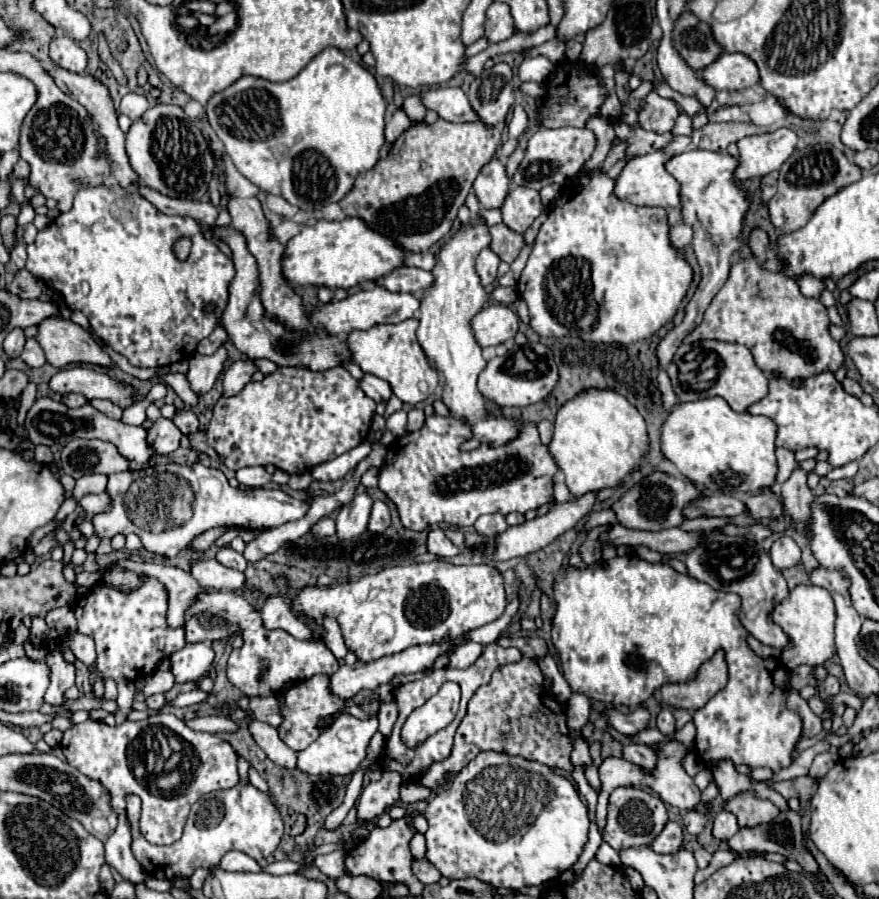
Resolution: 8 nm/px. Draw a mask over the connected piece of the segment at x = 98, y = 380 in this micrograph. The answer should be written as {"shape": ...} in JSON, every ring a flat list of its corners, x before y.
{"shape":[[80,366,66,368,66,370,60,370,58,374,54,374,50,380,50,390,60,396,70,394,70,392,80,392,88,400,108,398,110,402,114,402,122,408,128,408,132,404,132,396,134,396,134,390,130,386,118,384,106,374,100,374,90,368,80,368]]}

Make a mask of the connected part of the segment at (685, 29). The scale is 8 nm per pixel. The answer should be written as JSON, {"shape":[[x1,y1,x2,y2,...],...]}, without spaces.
{"shape":[[688,10,674,26,674,46,696,72,704,70,724,54,724,48,716,42,710,26]]}

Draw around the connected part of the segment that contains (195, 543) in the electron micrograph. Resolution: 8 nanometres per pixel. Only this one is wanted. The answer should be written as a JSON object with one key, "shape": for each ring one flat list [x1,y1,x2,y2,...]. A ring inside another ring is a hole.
{"shape":[[214,528,214,530,208,530,208,532,202,532,202,534,198,534,192,542,190,542,190,550,194,550,194,552,206,552,212,544,214,544,214,540,220,536,220,534,224,534,226,532,226,528]]}

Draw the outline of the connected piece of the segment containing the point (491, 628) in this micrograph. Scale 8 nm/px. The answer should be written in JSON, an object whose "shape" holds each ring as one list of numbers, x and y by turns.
{"shape":[[514,598,514,600,506,606,504,614,502,614,498,620,490,622,490,624,486,624,486,626,482,626,482,628,478,628,478,630,470,630,470,638,466,638,466,642,470,642,470,640,472,640,472,642,478,642,478,644,482,644,482,646,496,642,496,638,500,636,500,632,510,624,512,616,518,612,520,604,522,604,522,598]]}

